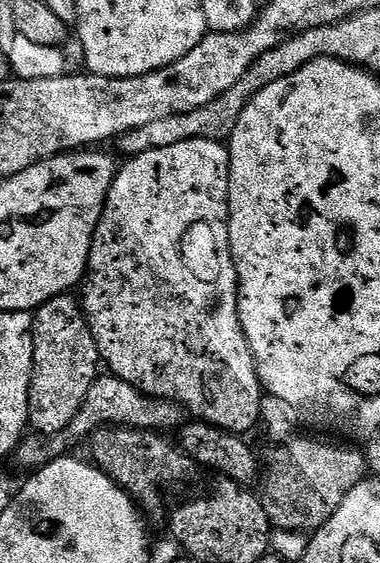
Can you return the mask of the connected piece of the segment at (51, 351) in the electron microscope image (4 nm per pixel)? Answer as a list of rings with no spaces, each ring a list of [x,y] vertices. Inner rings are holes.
[[[63,294],[52,298],[37,309],[34,317],[34,365],[28,390],[28,424],[40,436],[55,436],[69,429],[76,414],[82,409],[88,390],[100,375],[98,343],[90,333],[90,321],[86,319],[83,305],[79,301],[77,304],[72,297],[73,295]]]

